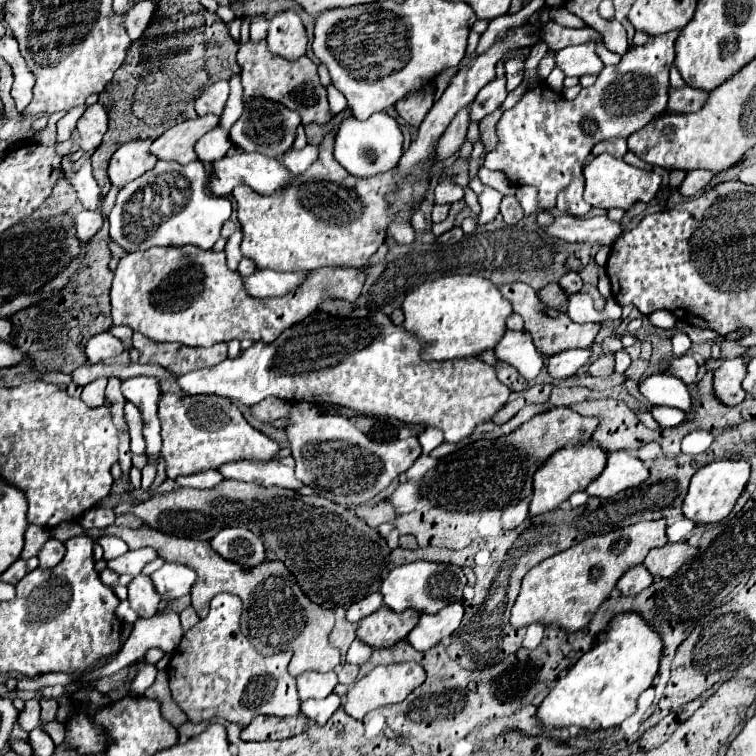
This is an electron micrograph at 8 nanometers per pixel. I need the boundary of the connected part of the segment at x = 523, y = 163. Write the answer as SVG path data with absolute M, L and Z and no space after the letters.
M679 30L649 36L643 46L631 44L619 64L605 66L597 82L589 88L581 88L579 96L573 100L565 100L563 94L551 90L539 78L539 62L549 46L537 42L525 60L525 80L529 82L529 88L517 106L503 112L496 126L501 142L486 155L483 165L503 172L515 186L535 186L539 190L539 208L551 210L559 190L563 190L573 176L583 174L583 160L589 156L595 142L615 136L629 138L667 110L669 68L675 60L673 46L677 36Z

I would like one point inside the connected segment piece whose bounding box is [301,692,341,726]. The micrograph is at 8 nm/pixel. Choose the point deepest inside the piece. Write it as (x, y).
(319, 711)

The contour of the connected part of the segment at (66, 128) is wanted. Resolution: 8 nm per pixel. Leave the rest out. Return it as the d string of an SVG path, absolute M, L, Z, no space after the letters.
M77 106L77 108L69 110L67 116L65 116L63 120L59 120L59 124L57 124L57 142L65 142L65 140L69 140L69 136L71 136L71 132L73 132L77 120L81 118L83 110L85 110L85 106Z

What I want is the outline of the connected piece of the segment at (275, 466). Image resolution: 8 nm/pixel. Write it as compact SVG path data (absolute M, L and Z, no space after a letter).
M273 458L269 462L261 462L261 460L227 462L227 464L219 466L217 472L223 478L243 480L243 482L259 482L261 486L281 486L281 488L291 488L291 490L299 490L303 486L295 478L293 468L281 464L281 460L277 460L277 458Z

